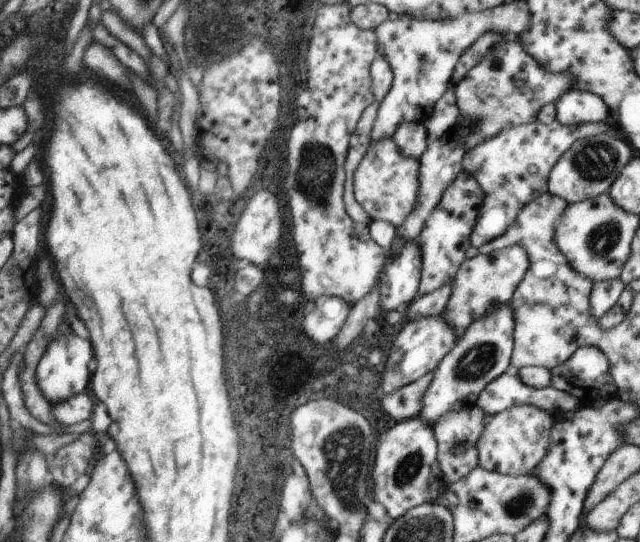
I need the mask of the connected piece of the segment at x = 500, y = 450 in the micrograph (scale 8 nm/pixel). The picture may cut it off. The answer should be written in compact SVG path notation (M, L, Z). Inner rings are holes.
M511 407L503 413L489 417L477 441L479 467L501 475L511 475L511 477L533 473L539 461L545 457L545 451L549 449L547 445L551 443L553 423L555 423L555 417L537 407Z

